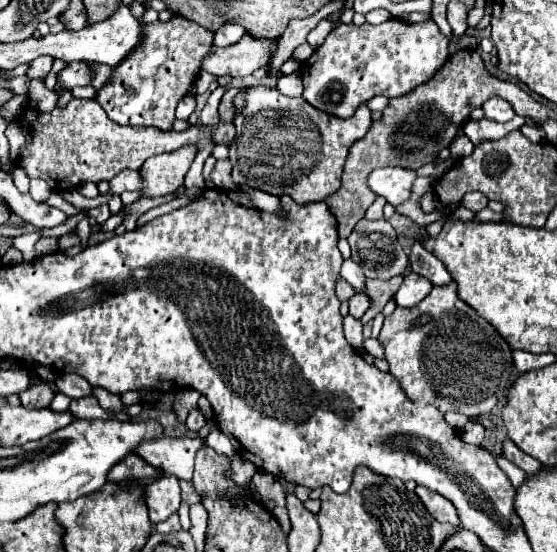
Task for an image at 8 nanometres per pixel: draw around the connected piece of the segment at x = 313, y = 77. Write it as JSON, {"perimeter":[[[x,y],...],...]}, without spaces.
{"perimeter":[[[390,18],[378,26],[340,24],[326,36],[324,44],[318,46],[306,62],[302,62],[302,84],[304,84],[302,98],[310,106],[314,106],[330,116],[350,118],[360,104],[366,104],[370,98],[374,98],[378,94],[388,96],[388,98],[404,96],[406,92],[414,90],[416,86],[428,82],[446,60],[448,60],[448,38],[438,30],[434,20],[410,24],[400,18]]]}

